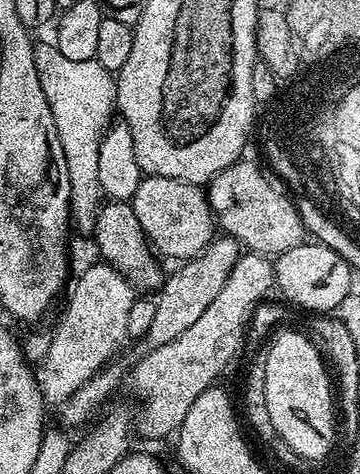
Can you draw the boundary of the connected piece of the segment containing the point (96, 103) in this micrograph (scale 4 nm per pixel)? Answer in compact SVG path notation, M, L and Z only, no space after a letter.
M53 43L38 44L35 52L41 93L47 95L57 128L57 142L63 147L65 174L71 183L67 209L72 222L74 219L77 223L78 231L89 235L95 227L97 210L103 201L99 187L99 143L115 117L115 77L96 59L67 59L67 55L60 53Z

